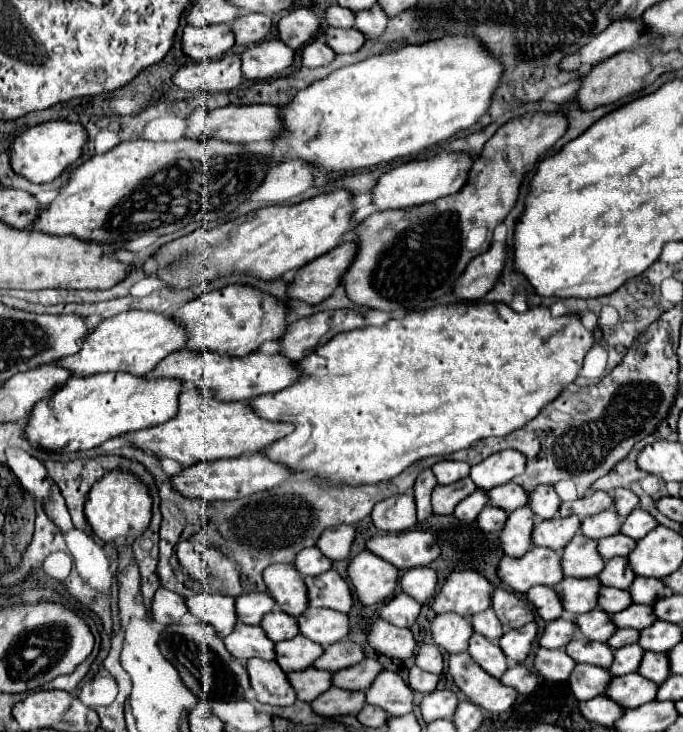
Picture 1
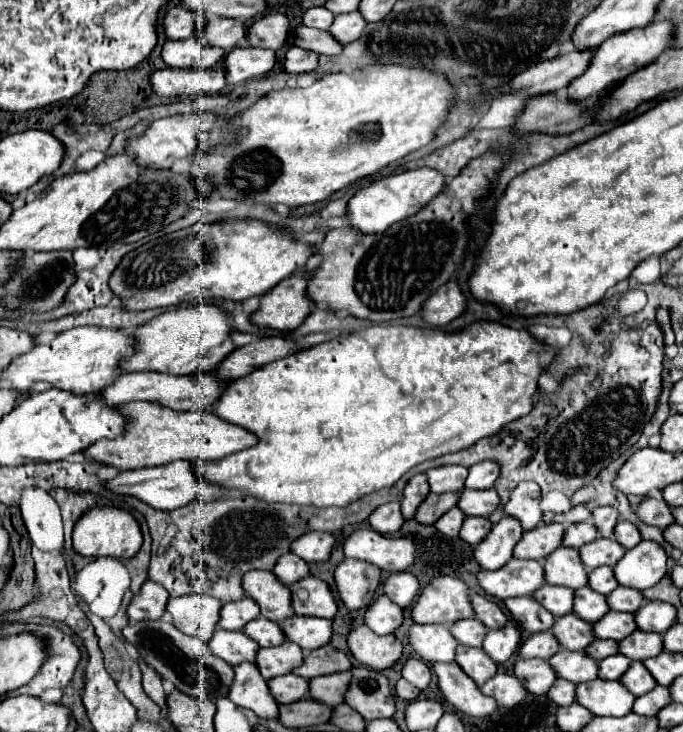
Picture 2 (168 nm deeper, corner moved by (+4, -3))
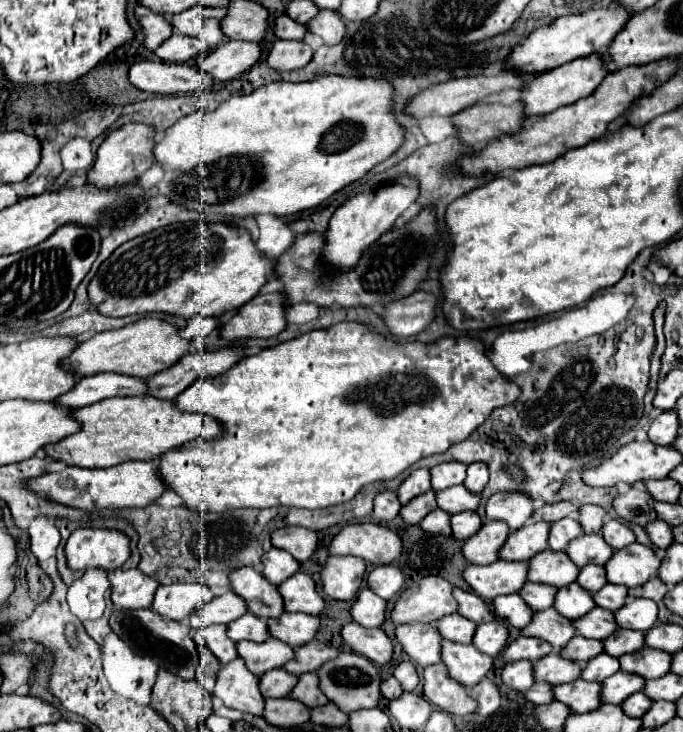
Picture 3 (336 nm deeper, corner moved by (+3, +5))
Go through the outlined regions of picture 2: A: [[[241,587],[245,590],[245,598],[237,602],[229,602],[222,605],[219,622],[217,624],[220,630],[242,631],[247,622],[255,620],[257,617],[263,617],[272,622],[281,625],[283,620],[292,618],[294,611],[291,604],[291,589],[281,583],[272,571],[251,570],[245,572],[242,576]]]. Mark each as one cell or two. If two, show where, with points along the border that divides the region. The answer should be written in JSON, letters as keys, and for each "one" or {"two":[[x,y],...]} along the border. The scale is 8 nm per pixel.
{"A":{"two":[[246,596],[249,596],[258,606],[260,616]]}}

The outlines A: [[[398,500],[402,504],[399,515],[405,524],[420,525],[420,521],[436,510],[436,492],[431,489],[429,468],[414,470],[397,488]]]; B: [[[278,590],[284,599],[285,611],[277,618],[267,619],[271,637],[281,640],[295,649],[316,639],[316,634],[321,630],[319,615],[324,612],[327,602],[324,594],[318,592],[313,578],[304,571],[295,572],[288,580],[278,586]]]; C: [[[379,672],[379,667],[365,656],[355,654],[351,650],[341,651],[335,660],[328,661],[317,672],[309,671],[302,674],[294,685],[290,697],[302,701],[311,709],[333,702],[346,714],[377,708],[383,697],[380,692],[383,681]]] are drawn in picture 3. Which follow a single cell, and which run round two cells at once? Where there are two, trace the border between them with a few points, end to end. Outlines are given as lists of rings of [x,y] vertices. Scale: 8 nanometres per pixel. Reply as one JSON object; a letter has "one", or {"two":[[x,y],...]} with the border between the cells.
{"A":{"two":[[430,489],[415,495],[403,505]]},"B":{"two":[[285,611],[300,611],[318,616]]},"C":{"two":[[317,672],[319,687],[330,701]]}}

